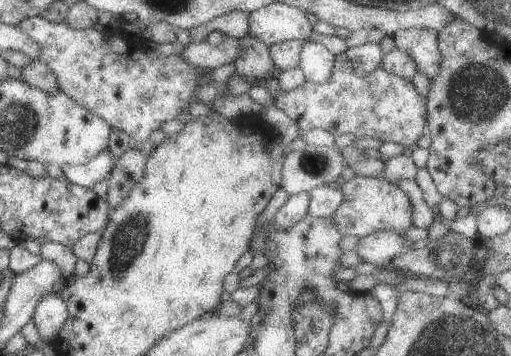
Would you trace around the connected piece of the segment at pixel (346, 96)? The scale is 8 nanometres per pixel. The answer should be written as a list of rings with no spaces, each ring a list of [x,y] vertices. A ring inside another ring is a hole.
[[[338,55],[333,72],[325,83],[306,80],[295,89],[283,91],[273,74],[258,85],[269,91],[276,99],[276,106],[297,122],[301,131],[321,128],[335,137],[342,134],[354,134],[358,138],[369,136],[380,140],[381,144],[388,142],[404,147],[411,147],[427,132],[426,99],[411,81],[386,71],[382,66],[361,77],[351,70],[342,55]]]

